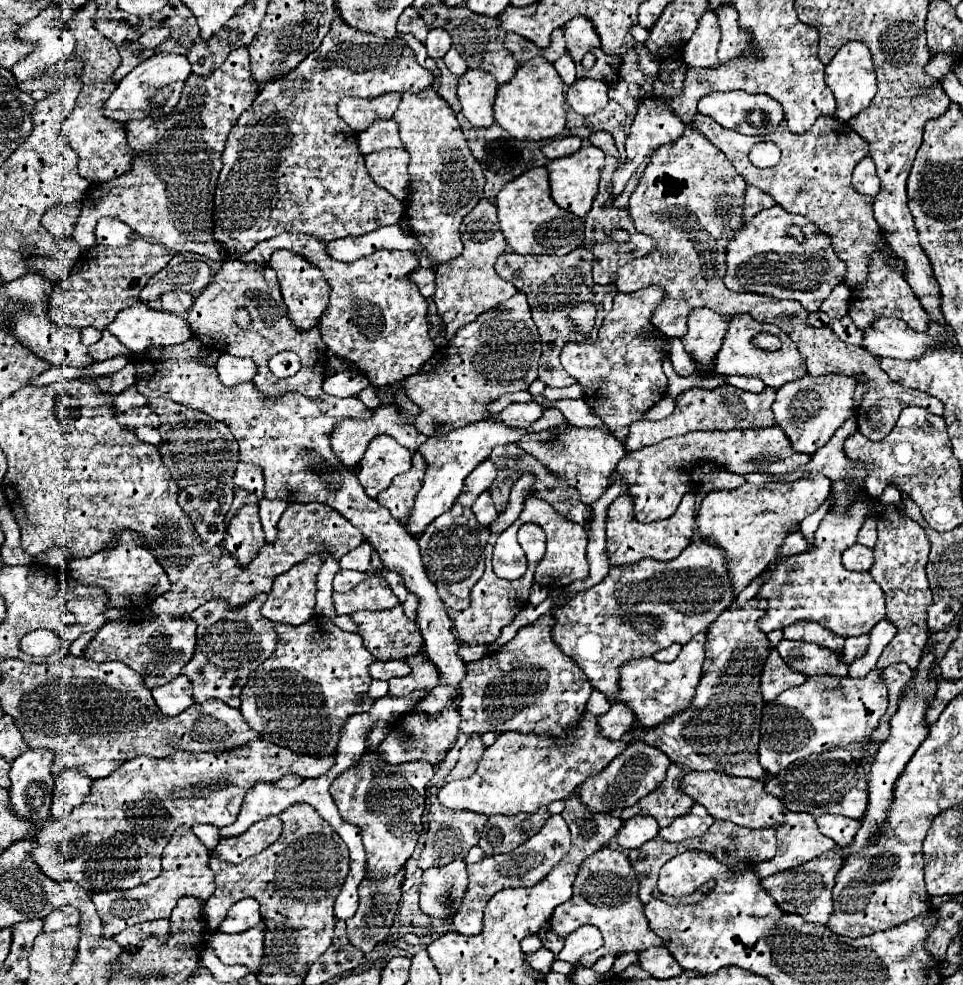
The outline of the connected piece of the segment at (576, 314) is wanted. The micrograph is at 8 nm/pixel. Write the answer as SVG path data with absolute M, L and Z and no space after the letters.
M591 303L587 305L579 305L571 311L571 321L575 323L577 331L589 335L591 329L593 329L593 323L595 323L595 307Z

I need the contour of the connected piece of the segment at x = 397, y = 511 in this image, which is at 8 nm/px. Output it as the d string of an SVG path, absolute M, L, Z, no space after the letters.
M417 475L417 489L407 489L407 491L381 491L377 501L387 507L391 511L391 515L399 521L399 523L407 523L411 509L413 509L413 501L417 497L421 489L421 477Z

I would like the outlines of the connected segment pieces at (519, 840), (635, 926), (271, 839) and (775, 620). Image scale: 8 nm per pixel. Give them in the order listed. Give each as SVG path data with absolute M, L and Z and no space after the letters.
M541 807L535 813L517 813L517 815L491 815L483 827L479 847L485 855L511 853L533 837L549 819L547 807Z
M603 847L601 851L597 851L587 861L581 863L579 875L573 885L573 897L553 911L553 917L549 921L551 929L557 935L566 938L583 923L599 927L605 945L595 953L583 955L583 959L579 961L583 967L593 967L593 963L607 953L621 955L627 951L643 951L649 947L659 947L663 945L663 939L659 939L659 935L649 927L637 891L639 891L639 879L631 867L629 857L619 849Z
M265 817L237 837L221 837L219 845L211 851L209 857L227 863L241 863L247 857L261 853L265 847L275 843L279 835L281 835L279 817Z
M859 499L847 505L841 513L831 509L819 523L811 549L775 561L773 569L763 573L767 579L755 595L755 599L769 601L767 615L757 623L763 633L783 629L799 619L809 619L821 623L835 635L859 637L867 635L877 621L885 619L885 595L881 587L871 575L853 573L841 565L841 553L857 543L857 533L873 507L873 499Z

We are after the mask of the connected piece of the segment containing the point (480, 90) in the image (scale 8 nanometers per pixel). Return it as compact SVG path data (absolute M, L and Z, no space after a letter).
M469 69L459 77L457 97L461 111L475 127L489 127L493 119L493 99L497 93L497 81L483 69Z

